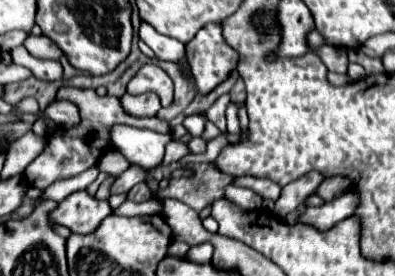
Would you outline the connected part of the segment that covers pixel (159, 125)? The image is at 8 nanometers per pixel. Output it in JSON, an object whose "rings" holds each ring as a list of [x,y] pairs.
{"rings":[[[64,86],[64,88],[58,90],[56,100],[68,100],[68,102],[76,104],[78,112],[80,112],[80,122],[78,122],[78,126],[72,126],[72,128],[54,130],[46,138],[46,146],[44,146],[42,154],[36,160],[32,160],[28,164],[28,168],[24,170],[24,180],[28,180],[28,184],[36,186],[36,188],[46,188],[48,184],[52,184],[58,178],[64,178],[64,176],[70,176],[70,174],[82,174],[84,170],[92,168],[101,156],[102,150],[111,144],[110,130],[116,124],[150,128],[150,130],[162,132],[162,134],[170,132],[170,124],[166,120],[160,120],[156,116],[152,116],[152,118],[132,118],[130,114],[126,114],[122,110],[118,98],[98,96],[94,90],[80,90],[80,88]]]}

